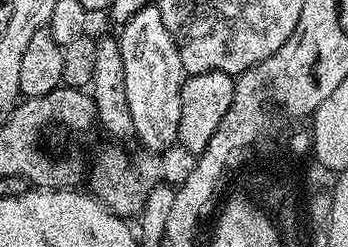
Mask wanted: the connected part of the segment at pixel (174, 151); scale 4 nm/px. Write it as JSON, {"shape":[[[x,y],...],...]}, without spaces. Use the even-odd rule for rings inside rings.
{"shape":[[[174,145],[160,154],[141,155],[134,167],[124,153],[104,153],[90,169],[89,185],[91,190],[101,199],[113,214],[128,219],[142,212],[143,204],[150,190],[158,183],[166,183],[173,187],[180,185],[196,168],[196,156],[184,147]]]}

